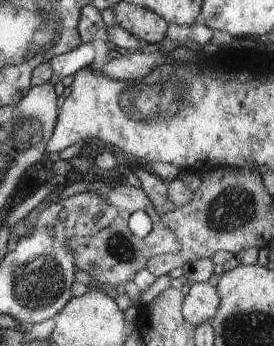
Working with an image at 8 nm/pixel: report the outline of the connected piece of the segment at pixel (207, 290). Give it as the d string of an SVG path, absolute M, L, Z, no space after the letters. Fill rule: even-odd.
M194 282L183 303L183 316L192 325L198 326L214 317L220 302L217 287L209 282Z

